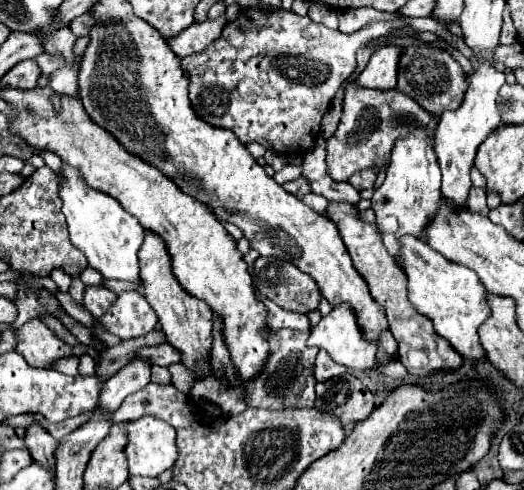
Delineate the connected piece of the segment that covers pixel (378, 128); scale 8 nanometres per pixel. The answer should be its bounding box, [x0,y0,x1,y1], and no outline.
[327,81,437,181]

